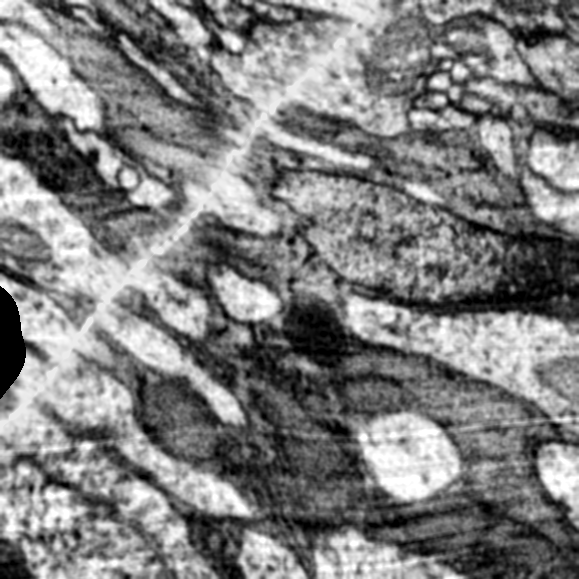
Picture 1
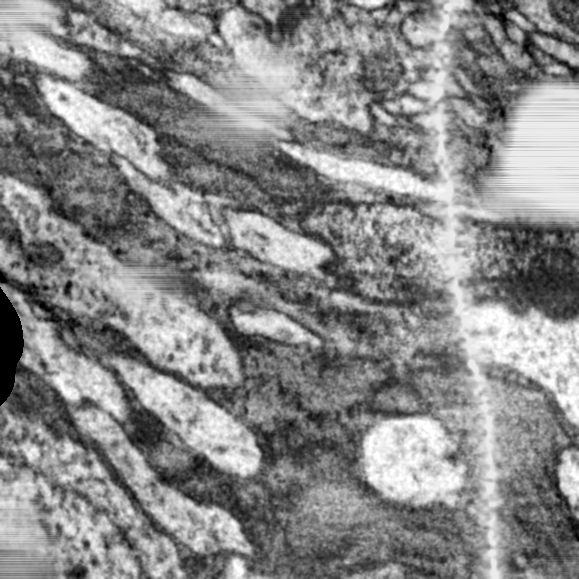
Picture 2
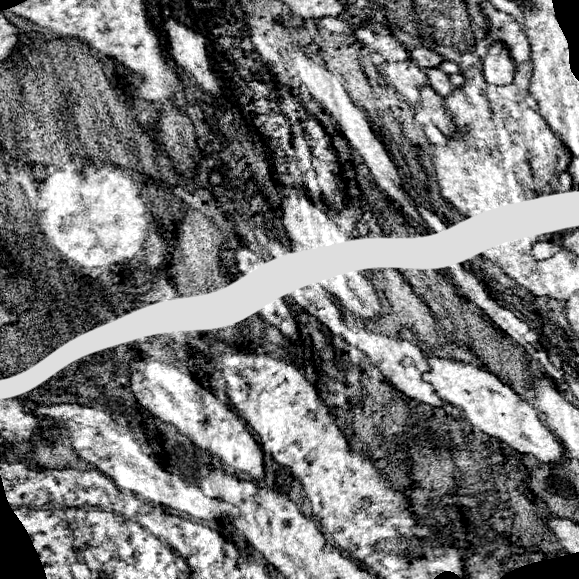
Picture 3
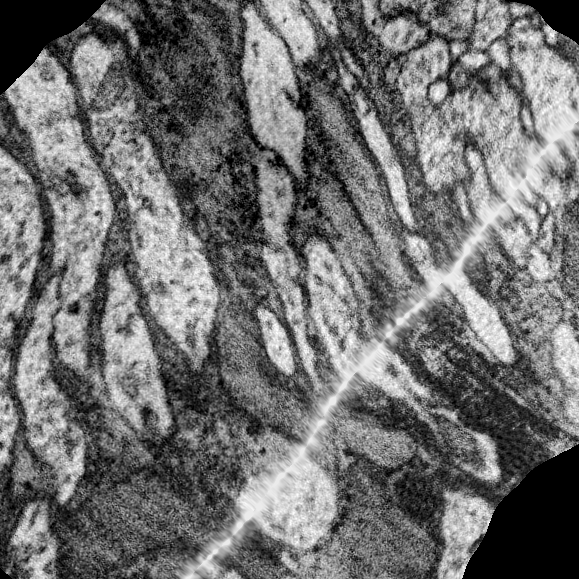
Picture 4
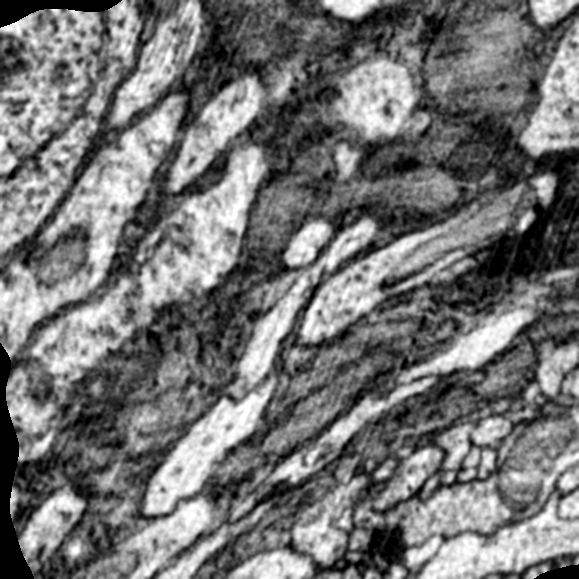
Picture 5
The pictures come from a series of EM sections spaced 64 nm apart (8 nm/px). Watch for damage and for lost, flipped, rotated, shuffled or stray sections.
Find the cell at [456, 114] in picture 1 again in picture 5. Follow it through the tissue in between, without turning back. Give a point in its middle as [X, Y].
[456, 440]

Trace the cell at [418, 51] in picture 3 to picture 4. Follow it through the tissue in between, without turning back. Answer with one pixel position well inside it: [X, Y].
[546, 242]

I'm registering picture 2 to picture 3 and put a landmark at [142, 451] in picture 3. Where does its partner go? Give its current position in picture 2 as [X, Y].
[188, 496]

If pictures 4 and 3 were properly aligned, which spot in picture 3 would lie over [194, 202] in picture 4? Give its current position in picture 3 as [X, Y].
[338, 412]

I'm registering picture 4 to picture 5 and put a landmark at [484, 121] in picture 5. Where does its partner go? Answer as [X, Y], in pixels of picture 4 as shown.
[408, 524]

